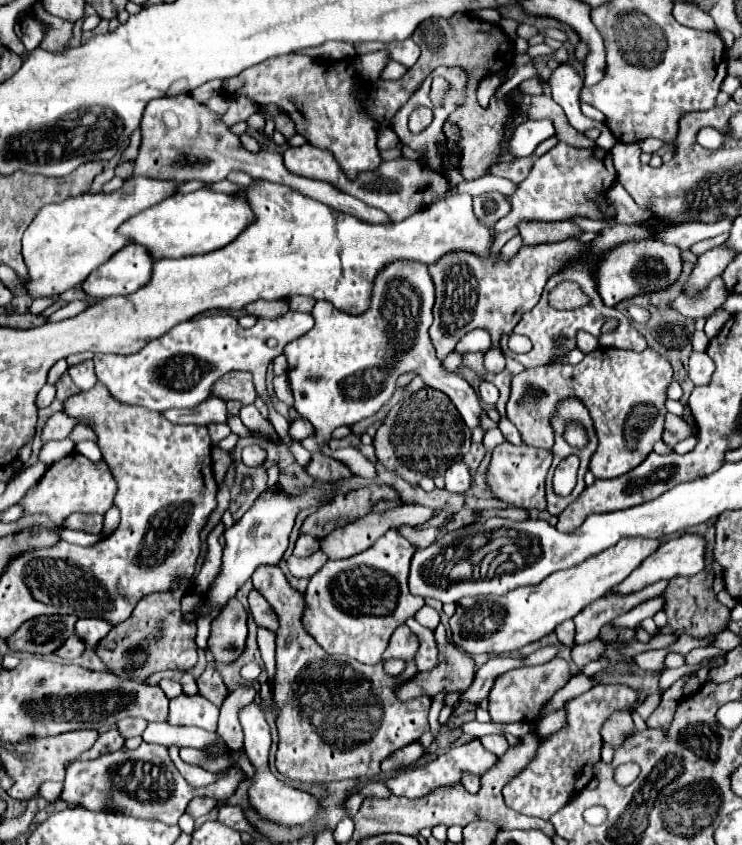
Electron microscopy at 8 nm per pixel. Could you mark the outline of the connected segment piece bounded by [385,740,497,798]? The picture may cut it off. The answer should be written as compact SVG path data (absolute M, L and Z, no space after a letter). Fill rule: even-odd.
M471 740L463 746L453 746L449 748L445 754L441 754L437 760L431 760L423 766L415 766L413 770L407 770L407 772L401 772L397 778L391 778L385 782L385 786L389 788L391 794L395 796L405 796L405 798L421 798L425 796L427 792L431 792L433 788L439 788L439 786L451 786L455 782L461 782L461 772L463 770L469 770L473 772L475 776L483 776L493 764L497 762L497 756L487 752L483 748L483 744L479 740Z

